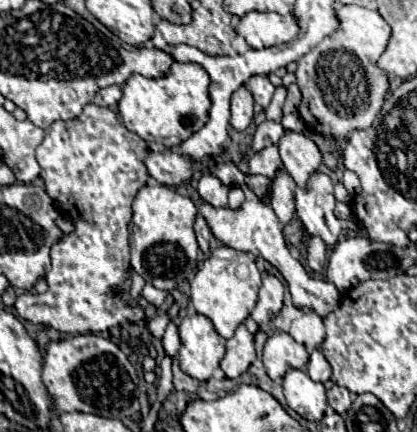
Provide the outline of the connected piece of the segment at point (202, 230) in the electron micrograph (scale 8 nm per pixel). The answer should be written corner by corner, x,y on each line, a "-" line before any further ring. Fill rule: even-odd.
197,215
197,219
195,219
195,237
197,237
197,243
199,243
199,249
207,255
209,253
209,241
211,241
211,231
209,231
209,227
207,227
207,223
205,223
205,219
203,217
199,217

